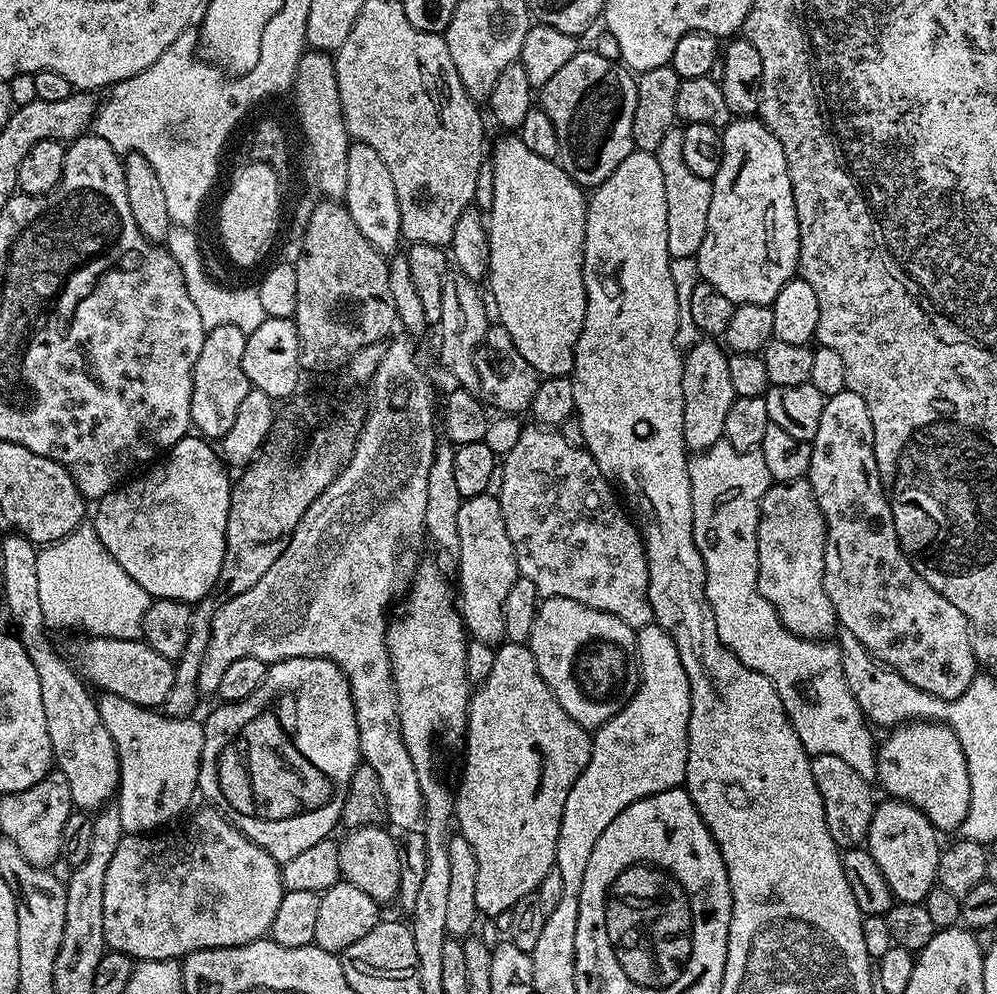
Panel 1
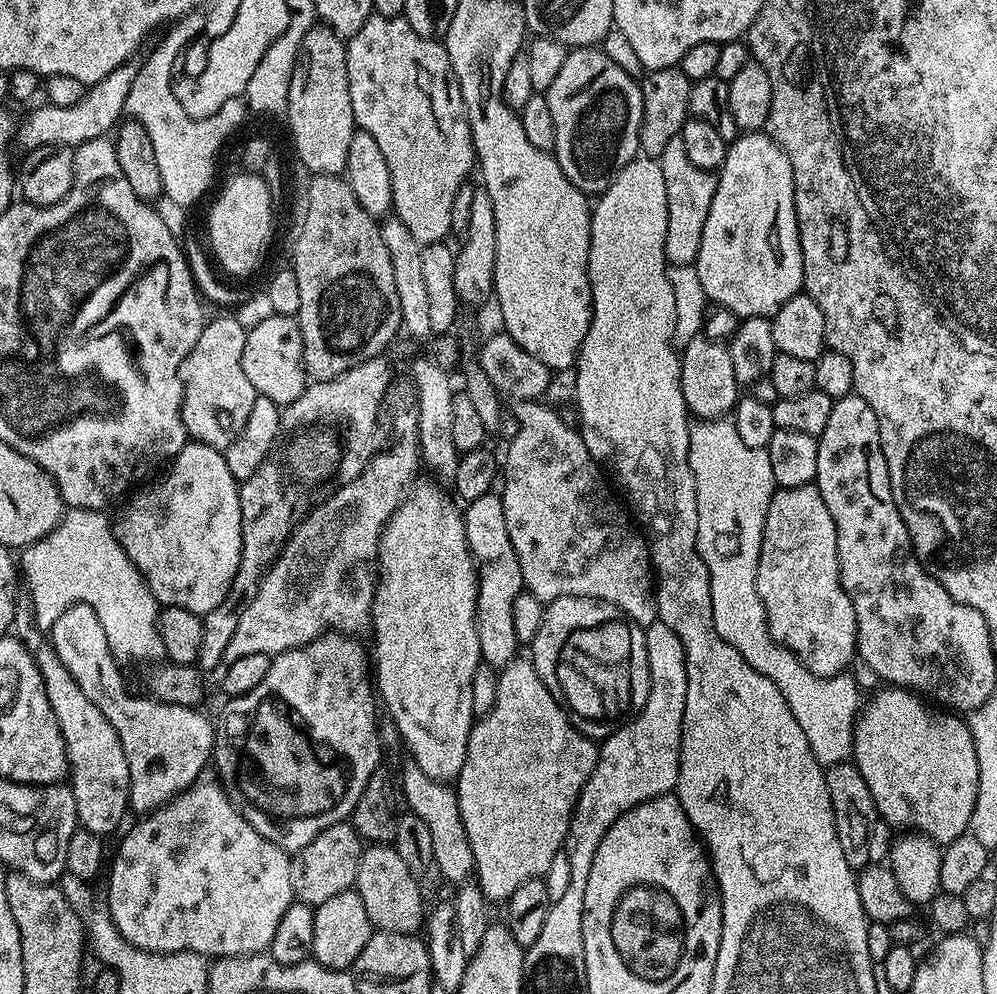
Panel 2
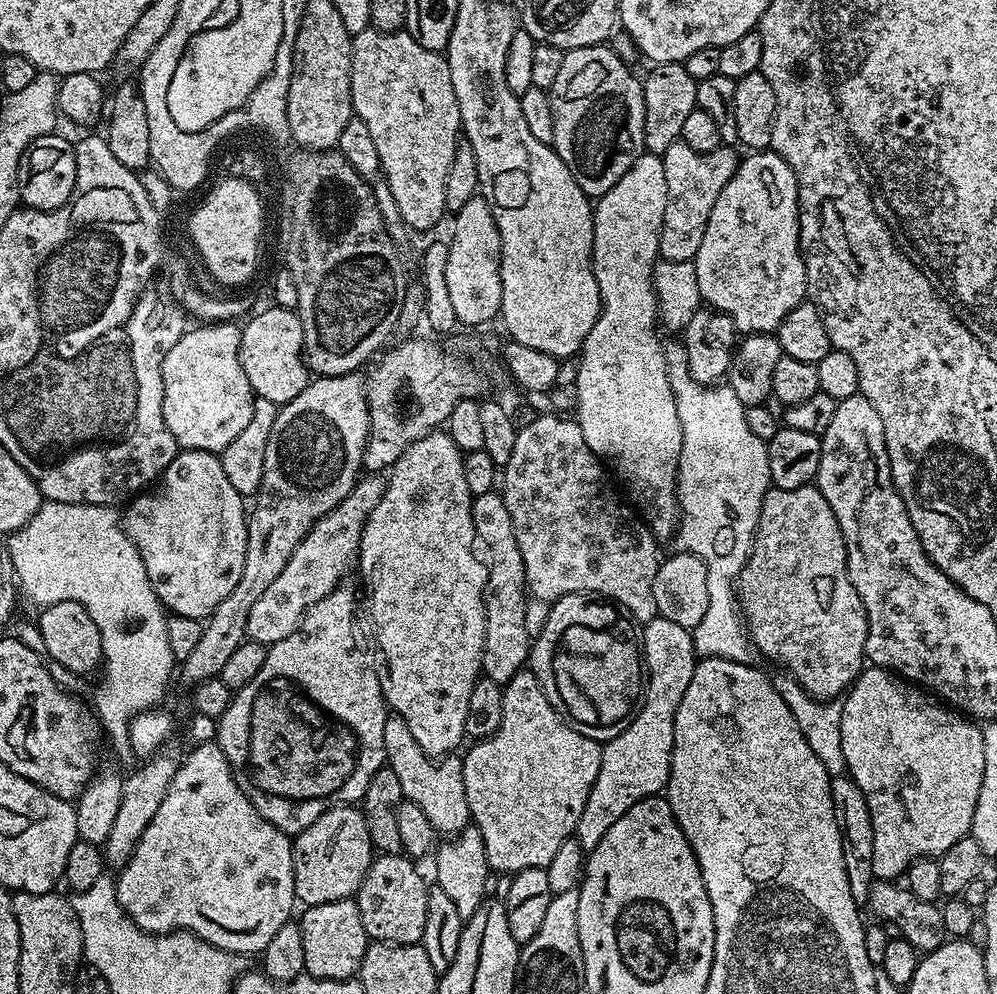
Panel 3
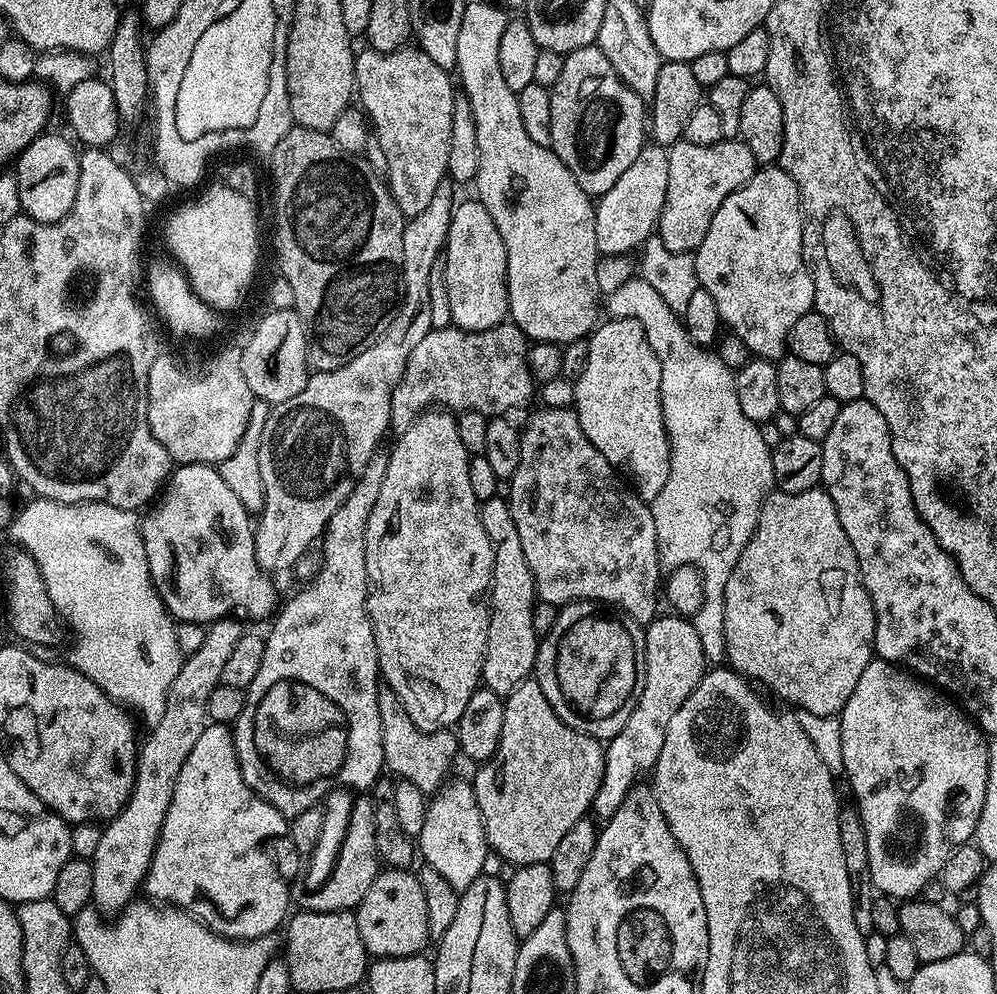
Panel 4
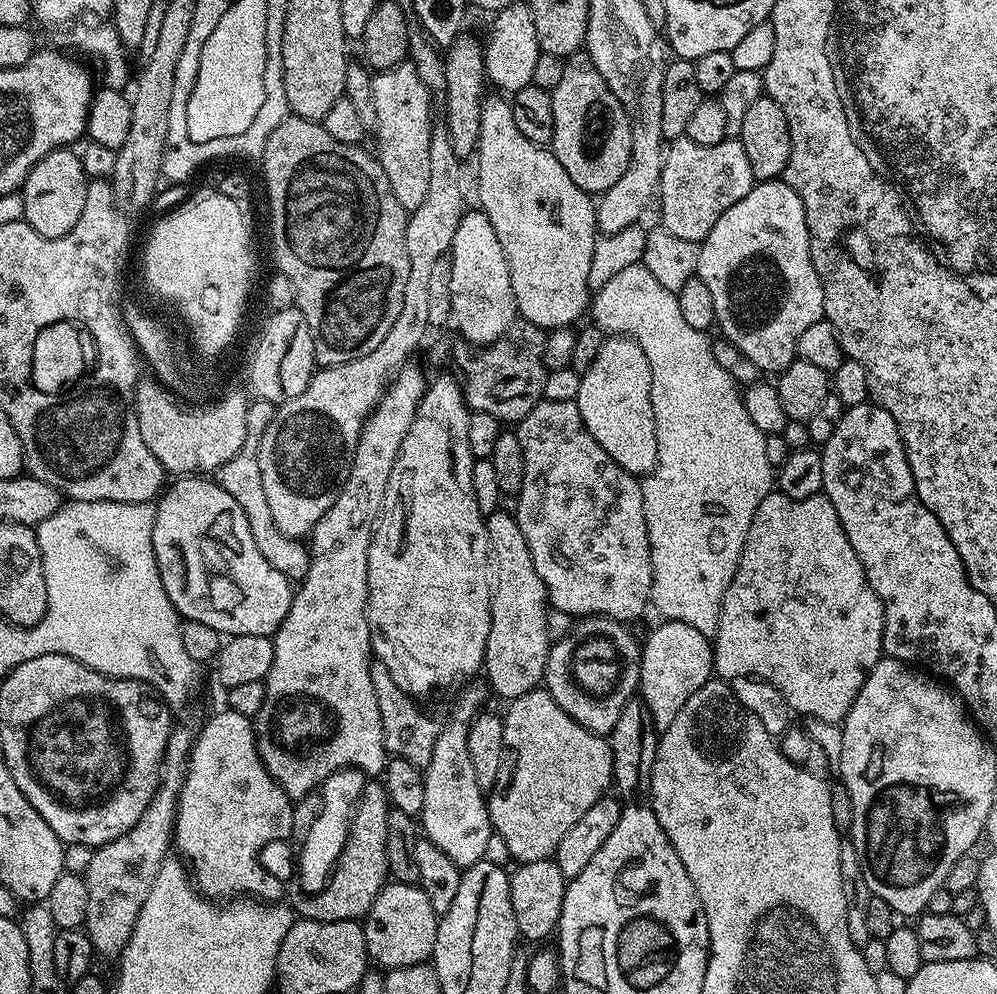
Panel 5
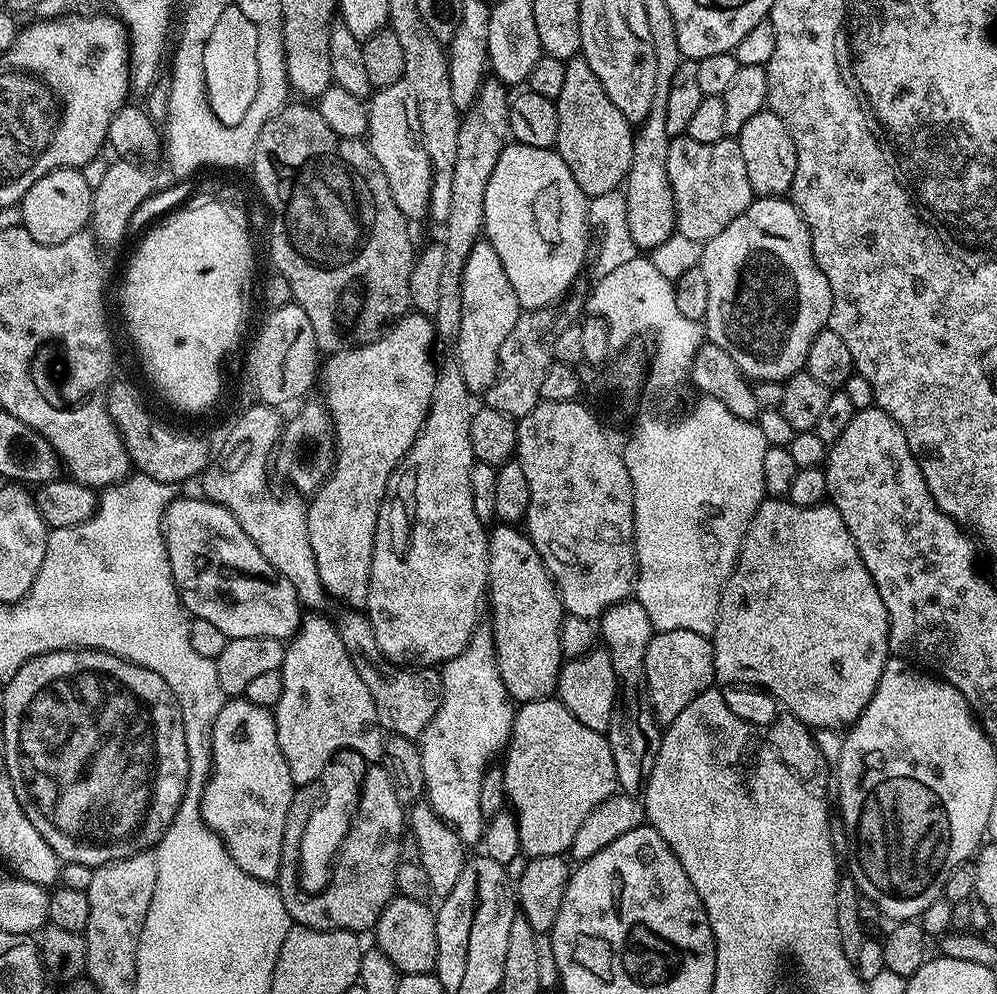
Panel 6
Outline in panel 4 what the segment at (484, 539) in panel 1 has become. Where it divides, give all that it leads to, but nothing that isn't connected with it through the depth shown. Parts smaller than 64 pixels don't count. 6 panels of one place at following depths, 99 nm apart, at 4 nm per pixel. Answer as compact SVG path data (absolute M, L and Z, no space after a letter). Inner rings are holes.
M497 494L483 501L480 504L480 517L492 543L494 554L482 684L483 687L494 690L494 694L506 698L521 682L533 675L536 666L538 647L538 637L534 630L534 610L538 601L536 583L530 574L526 554L522 554L518 526L514 526L514 514L510 514L507 499Z

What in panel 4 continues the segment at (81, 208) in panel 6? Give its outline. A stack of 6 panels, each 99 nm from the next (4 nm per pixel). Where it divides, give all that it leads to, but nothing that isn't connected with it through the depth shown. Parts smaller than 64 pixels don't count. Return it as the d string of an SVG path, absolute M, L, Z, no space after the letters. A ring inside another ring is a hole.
M52 130L45 131L32 139L14 161L20 210L31 220L37 220L43 224L58 222L66 218L66 214L70 214L74 206L74 198L78 198L80 152L77 145L68 136L67 138L55 136Z

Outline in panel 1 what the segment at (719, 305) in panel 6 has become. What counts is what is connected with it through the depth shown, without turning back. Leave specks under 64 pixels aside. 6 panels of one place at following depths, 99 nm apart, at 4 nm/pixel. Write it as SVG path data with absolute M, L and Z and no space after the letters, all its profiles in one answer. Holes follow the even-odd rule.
M736 118L723 129L722 166L718 166L718 174L712 179L712 197L710 198L710 218L706 218L706 238L702 238L702 246L696 251L696 265L700 271L700 280L708 283L718 294L728 298L735 306L740 304L765 304L771 306L774 298L778 298L778 290L786 286L786 282L797 275L800 262L800 231L794 206L792 183L788 173L786 154L782 150L780 140L766 127L759 118Z

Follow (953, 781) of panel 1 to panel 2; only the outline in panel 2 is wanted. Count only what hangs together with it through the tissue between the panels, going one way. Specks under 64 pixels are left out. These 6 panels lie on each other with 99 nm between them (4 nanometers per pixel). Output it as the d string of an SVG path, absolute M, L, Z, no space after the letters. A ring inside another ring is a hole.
M884 686L881 692L873 691L872 697L867 697L866 703L861 707L856 717L856 729L854 730L854 746L852 747L852 760L856 769L862 774L862 778L866 778L866 786L870 786L870 794L874 794L874 802L876 803L876 815L881 821L884 820L894 827L900 828L896 830L911 830L921 832L923 836L930 837L937 844L943 846L951 842L954 838L965 835L969 831L972 823L972 815L974 814L974 806L978 798L978 782L980 775L978 774L978 754L974 746L974 738L968 729L967 719L961 718L959 715L953 714L948 710L941 710L939 707L931 706L927 708L923 704L921 697L917 693L907 689L895 686Z

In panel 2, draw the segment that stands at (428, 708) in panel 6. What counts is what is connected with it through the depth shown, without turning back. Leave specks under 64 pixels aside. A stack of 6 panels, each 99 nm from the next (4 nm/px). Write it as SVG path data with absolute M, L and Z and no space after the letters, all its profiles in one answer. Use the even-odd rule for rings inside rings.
M411 762L405 764L404 773L398 776L398 788L402 793L403 803L405 800L408 803L406 805L407 811L413 812L418 818L422 818L422 822L426 822L426 826L430 829L430 839L432 849L434 849L432 863L435 871L440 871L441 878L449 880L452 886L459 886L473 875L474 865L472 863L472 851L470 850L470 838L466 838L466 830L462 826L462 814L458 810L456 789L443 780L435 780L426 774L422 774L422 770L417 764Z

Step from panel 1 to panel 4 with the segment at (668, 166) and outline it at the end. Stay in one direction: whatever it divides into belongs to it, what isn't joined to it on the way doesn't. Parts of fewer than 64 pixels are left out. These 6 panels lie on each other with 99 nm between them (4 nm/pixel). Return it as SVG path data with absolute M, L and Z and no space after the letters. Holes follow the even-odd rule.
M725 138L714 146L694 146L694 142L682 139L668 148L668 181L666 182L666 202L660 211L658 234L666 246L666 250L675 252L695 253L698 246L702 246L702 238L706 238L706 230L710 230L710 222L714 222L714 214L718 214L718 206L734 194L758 170L754 154L750 154L750 146L746 146L743 139Z

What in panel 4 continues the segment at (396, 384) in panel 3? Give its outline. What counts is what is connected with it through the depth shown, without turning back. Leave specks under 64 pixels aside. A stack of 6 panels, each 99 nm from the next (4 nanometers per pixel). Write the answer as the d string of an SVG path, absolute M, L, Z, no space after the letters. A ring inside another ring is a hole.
M505 322L490 330L467 332L455 326L450 328L431 328L414 346L410 358L406 362L406 370L398 382L390 402L390 425L393 433L405 432L407 428L433 406L439 406L453 413L480 412L489 418L500 418L511 408L520 408L534 396L534 381L528 366L528 349L530 341L523 335L518 325Z

